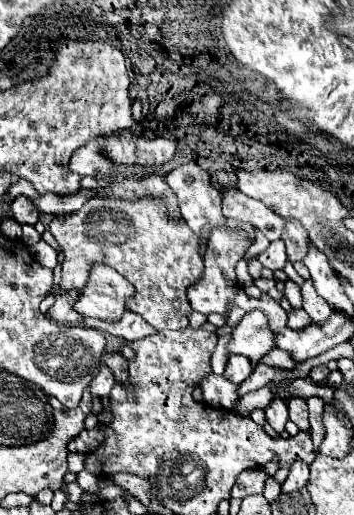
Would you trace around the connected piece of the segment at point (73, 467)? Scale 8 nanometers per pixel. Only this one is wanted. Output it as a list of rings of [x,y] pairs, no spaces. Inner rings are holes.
[[[70,453],[68,455],[70,473],[80,473],[84,467],[86,467],[86,453]]]

